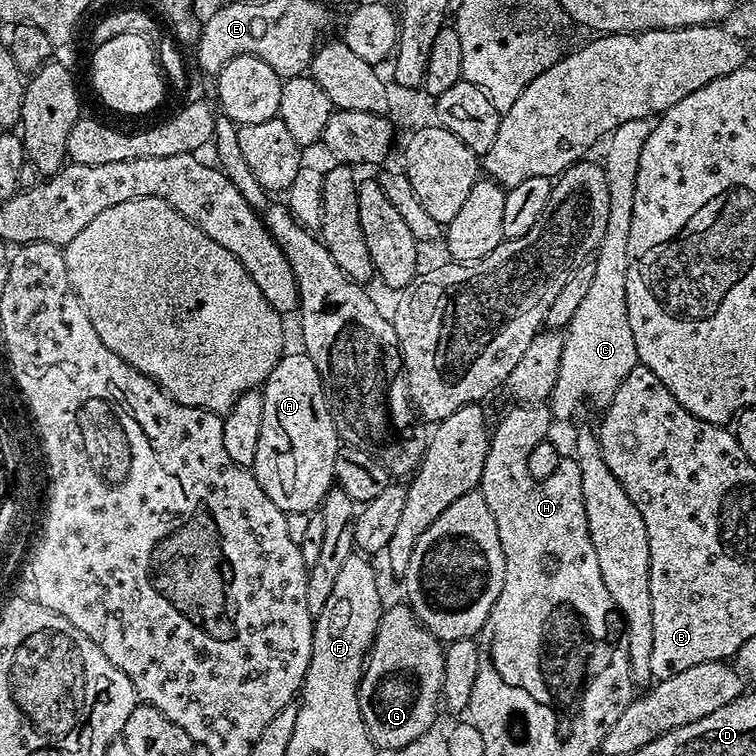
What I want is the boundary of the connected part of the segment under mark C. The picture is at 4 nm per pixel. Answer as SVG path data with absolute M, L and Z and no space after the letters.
M630 118L609 132L603 145L602 163L606 190L610 192L610 214L606 217L606 234L602 234L594 253L594 280L590 282L590 290L586 290L582 304L563 333L562 358L550 397L552 415L557 421L570 419L583 400L611 400L622 378L626 378L638 362L626 306L626 266L638 158L642 156L642 146L651 134L652 126L651 119Z

